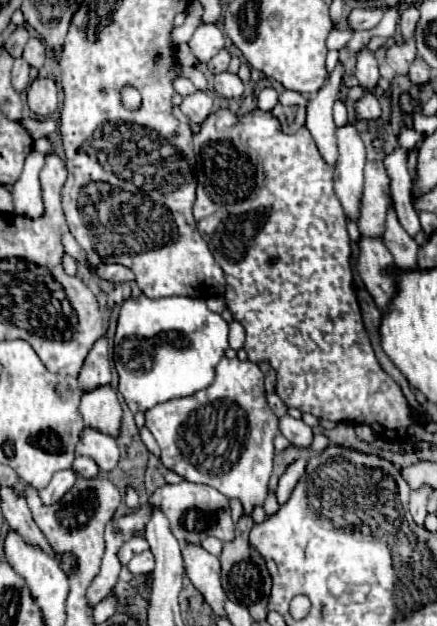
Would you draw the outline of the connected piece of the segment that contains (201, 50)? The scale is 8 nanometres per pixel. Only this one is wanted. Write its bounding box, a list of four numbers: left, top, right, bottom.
[188,23,224,63]

